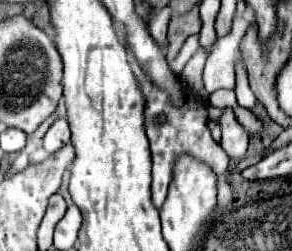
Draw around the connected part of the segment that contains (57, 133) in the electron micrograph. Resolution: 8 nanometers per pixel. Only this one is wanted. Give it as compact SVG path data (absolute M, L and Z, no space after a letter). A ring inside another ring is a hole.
M60 117L58 121L54 121L54 125L44 135L44 149L48 153L54 153L62 145L66 145L68 141L70 141L70 125L68 125L68 119L66 117Z

